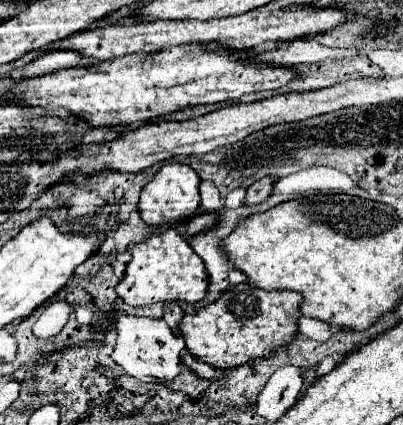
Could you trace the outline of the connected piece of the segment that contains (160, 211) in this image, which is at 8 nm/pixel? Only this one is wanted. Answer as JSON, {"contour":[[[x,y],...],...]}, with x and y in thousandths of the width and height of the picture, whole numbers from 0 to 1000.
{"contour":[[[414,381],[404,395],[385,409],[385,419],[355,442],[350,475],[345,475],[345,504],[370,532],[404,532],[444,518],[469,518],[494,494],[494,428],[499,419],[489,405],[464,386]]]}

